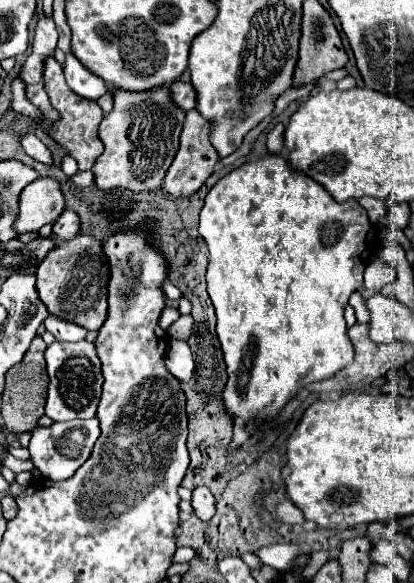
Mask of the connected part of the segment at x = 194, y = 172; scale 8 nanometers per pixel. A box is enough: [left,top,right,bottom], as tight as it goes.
[162,109,218,197]

